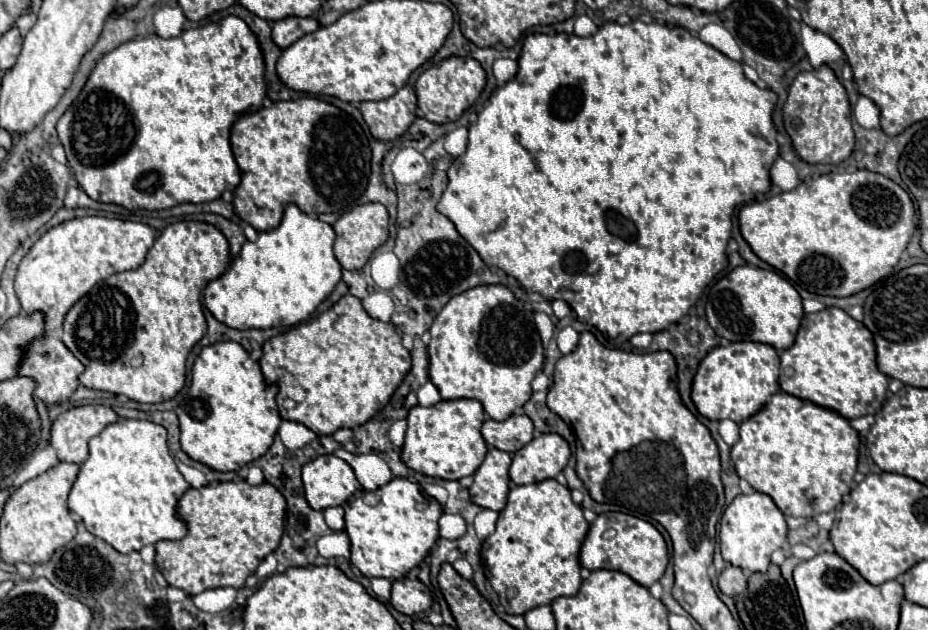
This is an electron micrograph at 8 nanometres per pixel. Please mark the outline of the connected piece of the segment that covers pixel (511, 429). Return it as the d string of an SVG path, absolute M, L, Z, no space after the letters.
M512 414L508 420L486 420L482 426L484 440L508 454L514 454L534 438L534 424L526 414Z

